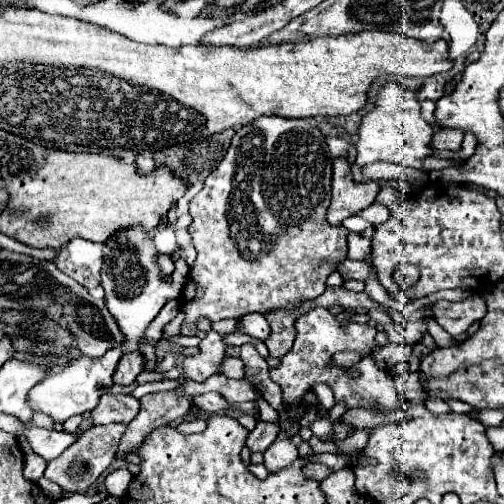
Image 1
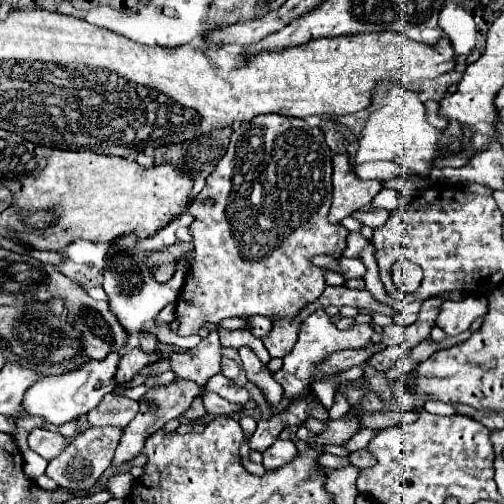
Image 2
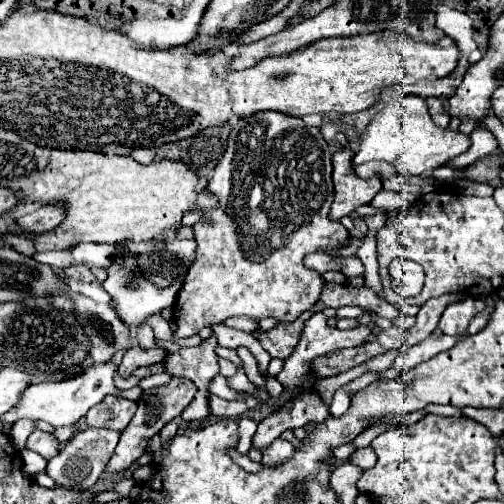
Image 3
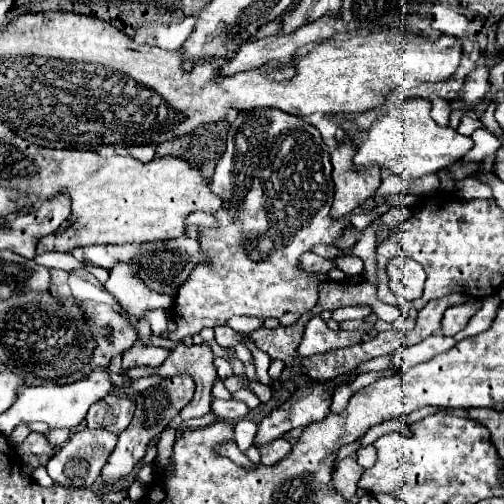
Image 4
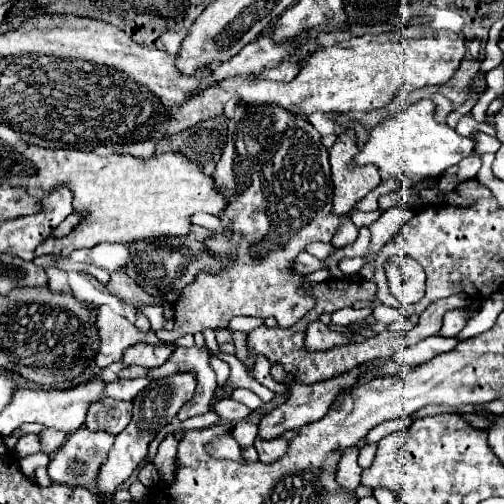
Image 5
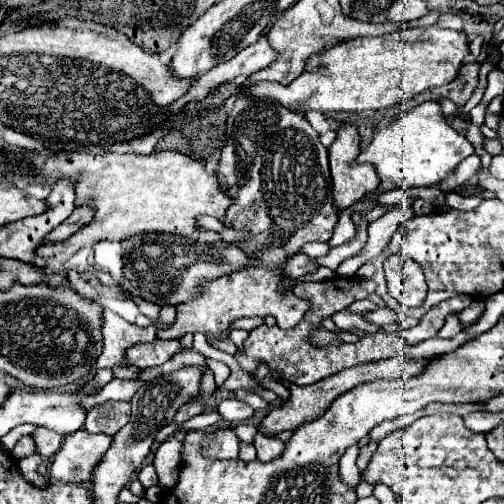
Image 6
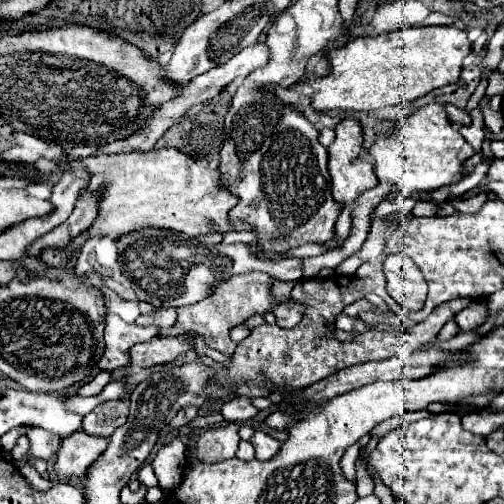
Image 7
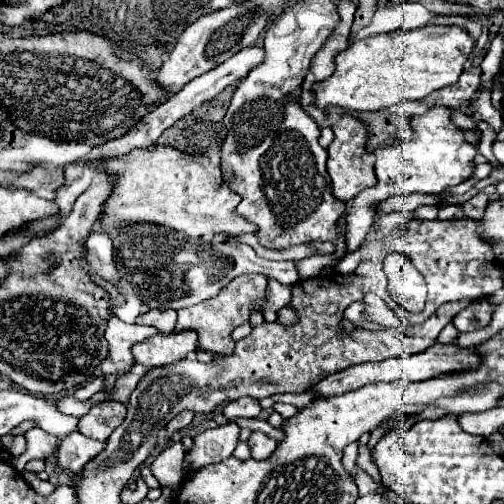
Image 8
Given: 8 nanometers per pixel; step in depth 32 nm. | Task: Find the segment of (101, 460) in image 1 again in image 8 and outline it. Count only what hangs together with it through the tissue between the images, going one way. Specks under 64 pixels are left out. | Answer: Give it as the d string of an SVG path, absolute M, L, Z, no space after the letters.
M72 432L64 436L58 446L58 452L56 452L58 466L70 474L76 474L88 460L92 460L100 450L104 450L104 444L106 442L88 440L86 436Z

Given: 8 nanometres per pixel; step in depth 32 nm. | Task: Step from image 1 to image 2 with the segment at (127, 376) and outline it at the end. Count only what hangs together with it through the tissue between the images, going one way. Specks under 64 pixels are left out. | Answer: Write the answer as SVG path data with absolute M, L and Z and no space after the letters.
M140 348L128 350L128 352L122 356L120 364L118 364L116 380L118 380L118 382L128 382L132 376L136 376L136 372L138 372L140 368L158 362L158 358L160 358L160 352L158 352L158 350L154 350L152 354L146 354L146 352L142 352Z

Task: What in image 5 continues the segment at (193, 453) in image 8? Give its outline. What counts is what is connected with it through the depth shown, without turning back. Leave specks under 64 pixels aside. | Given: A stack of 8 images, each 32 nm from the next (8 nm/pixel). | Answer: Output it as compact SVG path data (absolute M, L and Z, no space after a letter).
M232 432L212 440L206 448L206 452L212 456L212 458L228 458L228 460L236 460L236 462L246 462L242 456L240 456L240 446L236 442L236 438L232 436Z

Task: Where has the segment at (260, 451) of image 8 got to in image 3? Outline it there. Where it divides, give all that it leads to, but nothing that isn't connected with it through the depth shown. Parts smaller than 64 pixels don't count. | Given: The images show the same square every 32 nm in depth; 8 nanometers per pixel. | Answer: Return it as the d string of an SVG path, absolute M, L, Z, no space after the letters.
M276 438L268 448L262 448L262 464L276 466L294 454L294 446L288 440Z

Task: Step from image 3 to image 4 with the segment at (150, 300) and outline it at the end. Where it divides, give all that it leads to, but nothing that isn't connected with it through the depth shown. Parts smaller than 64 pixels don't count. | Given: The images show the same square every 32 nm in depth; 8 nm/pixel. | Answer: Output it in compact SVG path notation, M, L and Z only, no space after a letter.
M132 264L114 266L104 286L112 296L116 296L120 306L126 312L130 312L134 318L144 316L146 310L170 308L174 304L172 296L152 292L150 288L146 288L146 284L140 278L132 276Z

